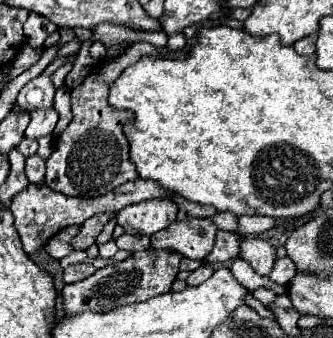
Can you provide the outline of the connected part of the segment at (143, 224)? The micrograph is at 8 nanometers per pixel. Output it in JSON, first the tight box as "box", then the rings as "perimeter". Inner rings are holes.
{"box":[117,199,177,235],"perimeter":[[[151,199],[129,205],[117,213],[117,223],[125,233],[153,235],[169,227],[177,217],[177,205],[171,199]]]}

